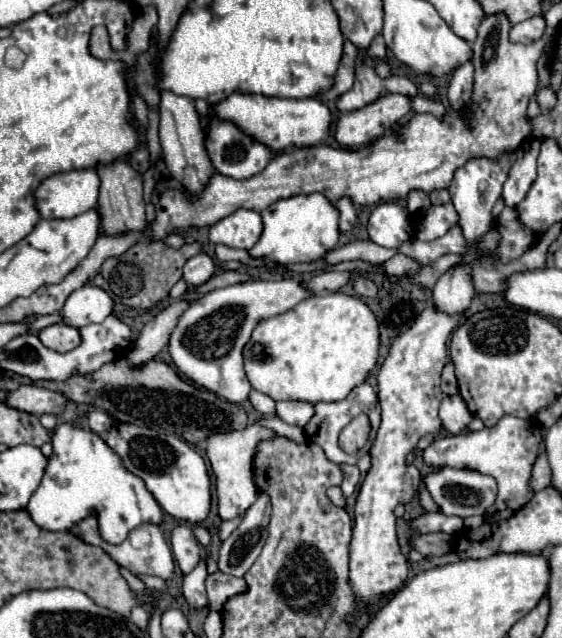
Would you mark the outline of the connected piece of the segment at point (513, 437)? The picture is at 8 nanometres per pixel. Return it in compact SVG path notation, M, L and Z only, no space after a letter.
M505 415L499 419L499 423L491 429L481 429L481 431L469 431L461 435L451 435L451 437L439 437L435 439L427 449L423 449L423 461L425 465L437 469L437 467L453 467L453 469L473 469L483 475L491 475L497 479L497 485L501 489L501 499L513 499L513 509L499 511L493 503L491 509L485 513L485 521L501 521L513 517L529 499L529 477L531 477L531 467L539 455L541 447L541 429L531 421L531 419L519 419Z

